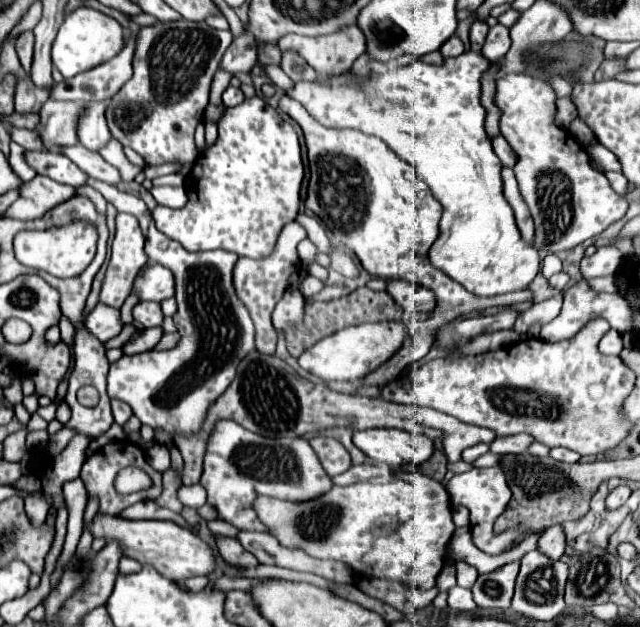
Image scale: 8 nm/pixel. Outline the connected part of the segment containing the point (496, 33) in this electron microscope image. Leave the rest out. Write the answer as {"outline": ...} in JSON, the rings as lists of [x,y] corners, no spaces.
{"outline":[[[500,23],[496,27],[490,27],[488,29],[488,37],[482,45],[482,55],[488,59],[488,61],[498,61],[506,55],[510,47],[510,33],[506,27],[502,27]]]}

